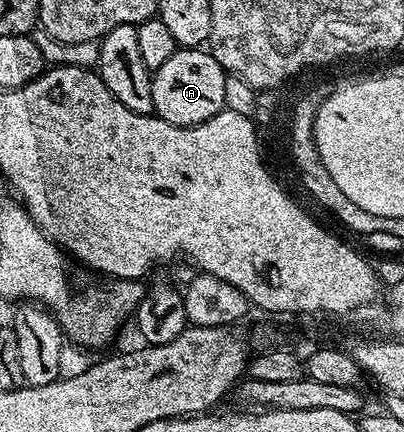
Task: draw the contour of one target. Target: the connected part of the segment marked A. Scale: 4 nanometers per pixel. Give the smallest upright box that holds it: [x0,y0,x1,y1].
[151,48,228,125]

